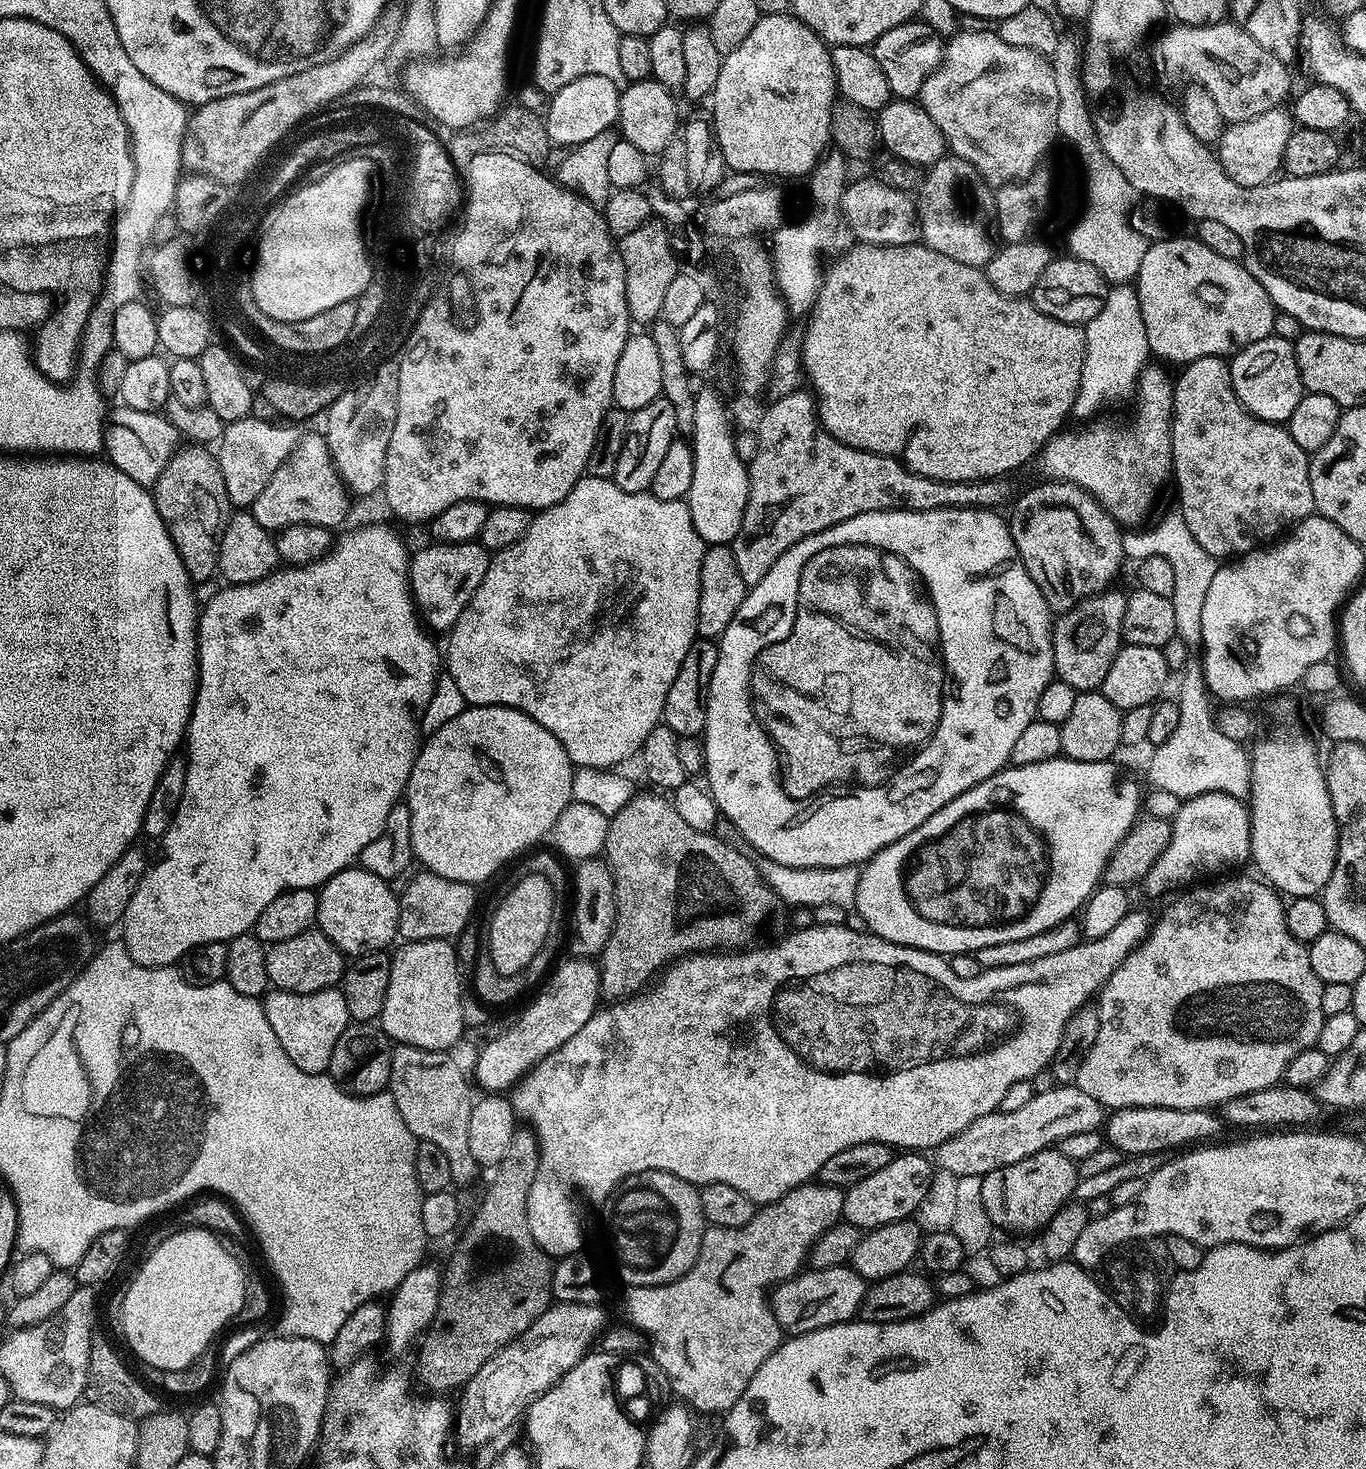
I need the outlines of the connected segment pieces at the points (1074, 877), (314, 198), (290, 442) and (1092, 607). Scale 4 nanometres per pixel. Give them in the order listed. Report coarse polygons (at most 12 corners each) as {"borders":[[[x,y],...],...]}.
{"borders":[[[1112,760],[1009,766],[860,868],[945,957],[1071,920],[1141,815]],[[359,154],[289,191],[263,221],[254,302],[314,318],[371,281]],[[255,415],[225,423],[218,459],[226,494],[251,506],[301,429]],[[1127,595],[1086,596],[1052,625],[1054,672],[1099,689],[1122,646]]]}

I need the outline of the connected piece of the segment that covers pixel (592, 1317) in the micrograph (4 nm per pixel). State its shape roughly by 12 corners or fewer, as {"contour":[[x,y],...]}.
{"contour":[[553,1303],[459,1393],[481,1448],[589,1351],[600,1304]]}

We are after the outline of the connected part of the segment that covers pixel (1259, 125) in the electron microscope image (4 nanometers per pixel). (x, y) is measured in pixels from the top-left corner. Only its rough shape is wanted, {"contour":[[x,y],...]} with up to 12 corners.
{"contour":[[1283,107],[1228,124],[1220,165],[1238,186],[1281,171],[1293,117]]}

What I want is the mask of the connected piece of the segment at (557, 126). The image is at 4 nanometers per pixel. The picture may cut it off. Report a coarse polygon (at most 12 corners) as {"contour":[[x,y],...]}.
{"contour":[[583,75],[553,93],[547,136],[573,148],[619,119],[620,88]]}

